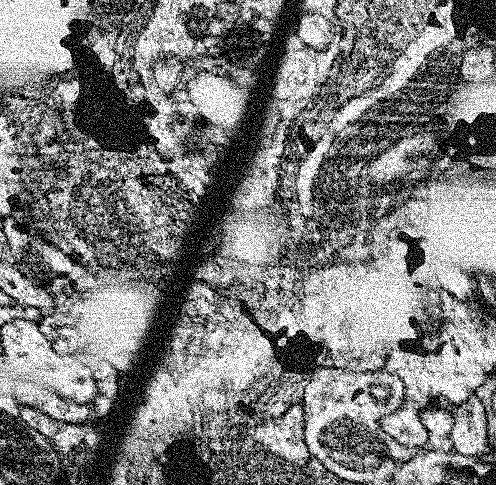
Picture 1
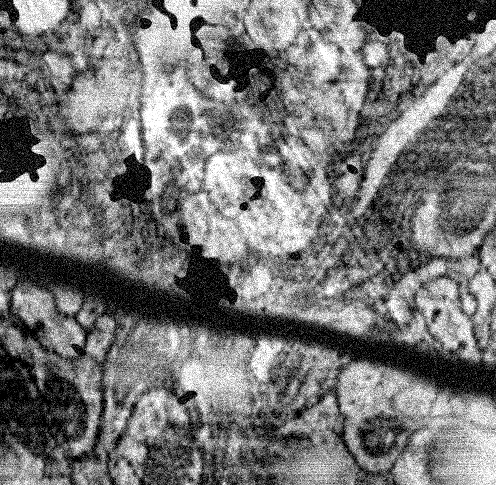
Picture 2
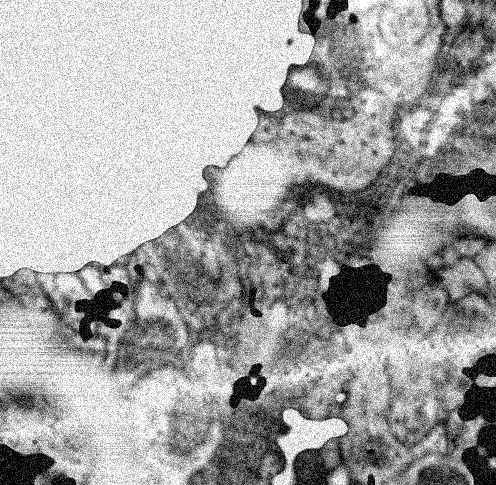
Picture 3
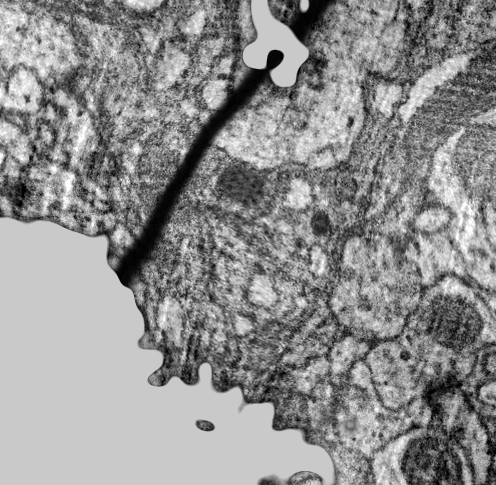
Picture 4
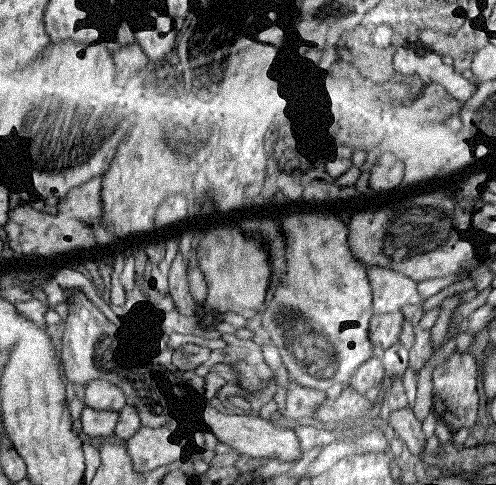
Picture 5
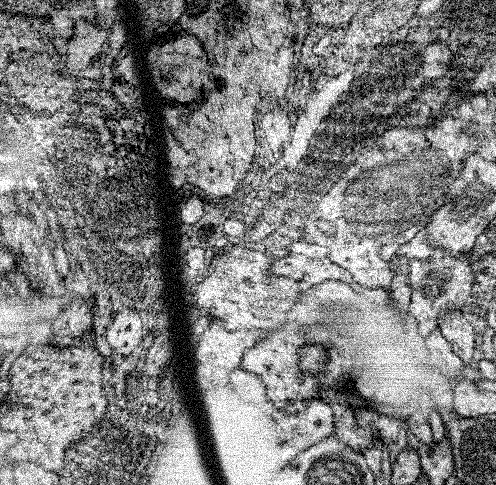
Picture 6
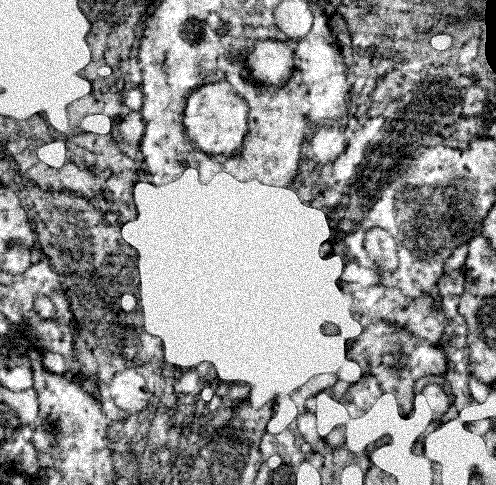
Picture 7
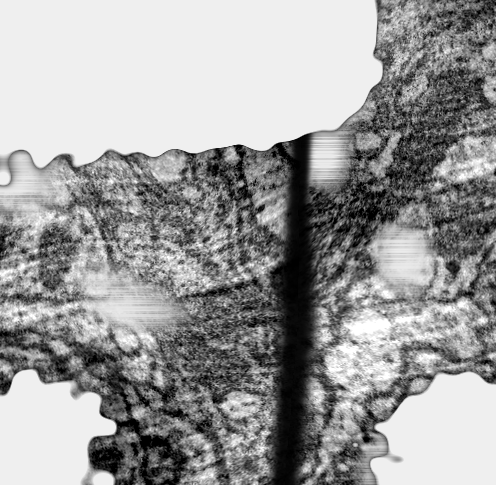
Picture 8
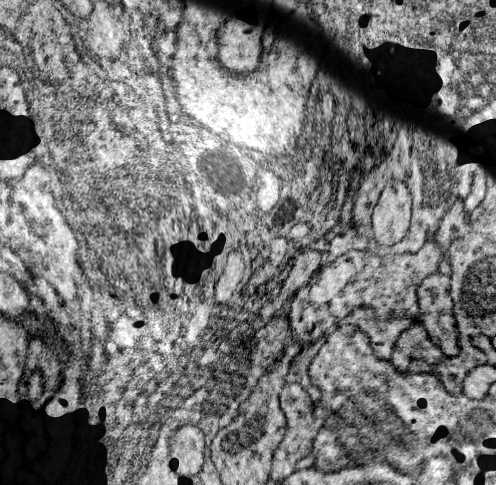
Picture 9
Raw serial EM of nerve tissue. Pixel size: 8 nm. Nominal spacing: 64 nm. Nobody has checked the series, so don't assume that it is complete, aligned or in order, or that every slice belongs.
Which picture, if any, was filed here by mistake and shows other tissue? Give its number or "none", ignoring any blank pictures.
5

